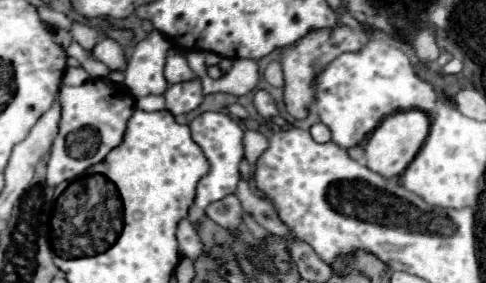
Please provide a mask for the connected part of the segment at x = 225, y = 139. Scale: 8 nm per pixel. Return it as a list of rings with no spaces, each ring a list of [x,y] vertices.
[[[204,112],[204,114],[200,114],[198,118],[194,118],[190,122],[190,130],[192,130],[194,142],[202,148],[204,156],[210,162],[210,172],[198,182],[196,200],[190,208],[190,210],[204,210],[204,204],[220,200],[220,198],[224,198],[224,196],[228,196],[230,192],[236,190],[236,184],[240,180],[238,166],[240,166],[240,160],[244,156],[244,148],[242,148],[244,130],[228,114],[222,114],[222,112]]]

